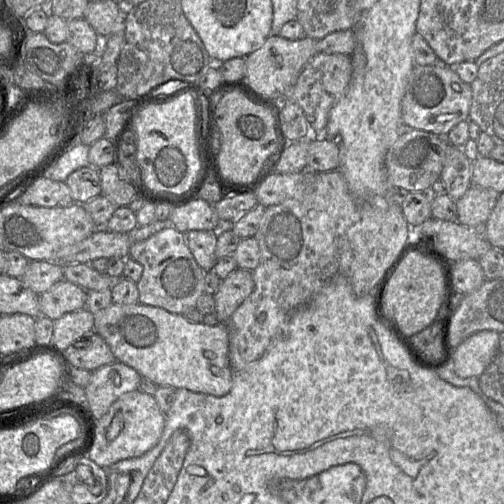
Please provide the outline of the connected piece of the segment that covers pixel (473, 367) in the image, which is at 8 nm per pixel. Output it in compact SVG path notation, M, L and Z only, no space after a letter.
M482 330L470 335L454 348L450 366L461 378L479 377L498 347L499 333Z

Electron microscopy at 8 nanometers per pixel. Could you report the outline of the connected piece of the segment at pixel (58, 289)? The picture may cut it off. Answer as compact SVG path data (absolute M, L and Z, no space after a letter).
M65 279L39 294L42 316L56 320L66 313L86 307L87 291Z

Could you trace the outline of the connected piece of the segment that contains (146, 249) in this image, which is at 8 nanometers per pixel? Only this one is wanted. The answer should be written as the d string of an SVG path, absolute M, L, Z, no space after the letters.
M175 228L163 229L143 241L133 243L129 257L143 267L142 276L137 282L141 304L182 314L195 308L198 299L205 293L205 271L197 264L188 248L185 234Z

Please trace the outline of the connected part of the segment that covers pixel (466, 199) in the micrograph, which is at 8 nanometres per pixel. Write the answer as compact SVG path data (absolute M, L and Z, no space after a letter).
M471 184L463 196L455 201L457 222L468 227L485 223L500 194L493 189Z

